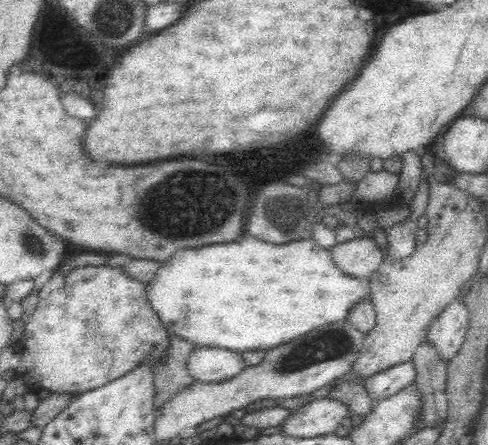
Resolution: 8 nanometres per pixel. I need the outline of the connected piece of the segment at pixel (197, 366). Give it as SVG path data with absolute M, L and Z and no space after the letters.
M194 346L187 363L189 374L202 383L226 381L245 367L240 352L202 346Z

